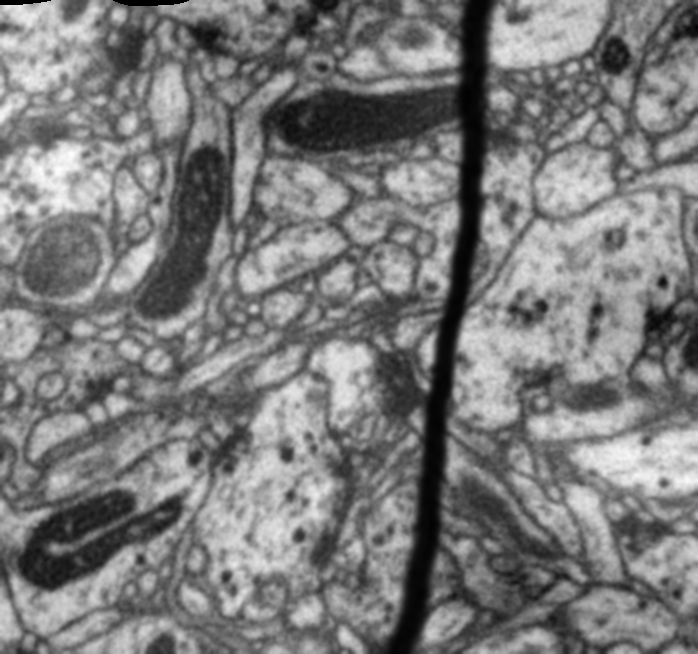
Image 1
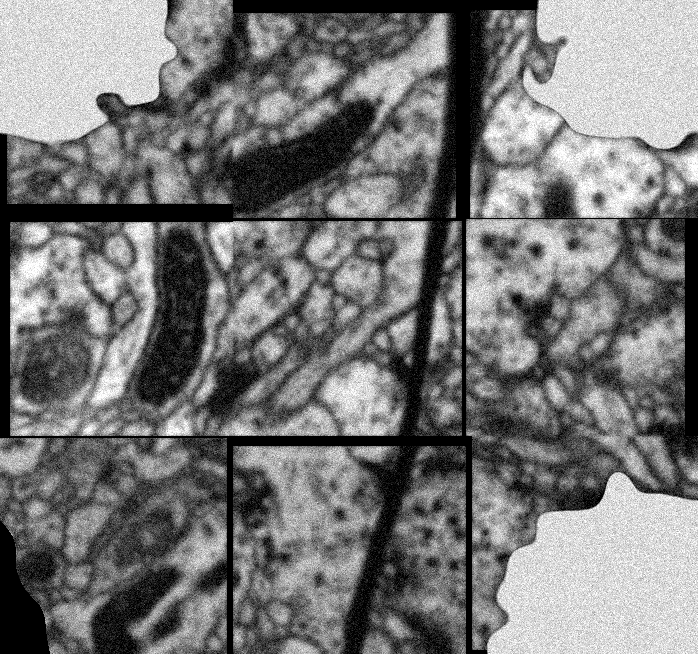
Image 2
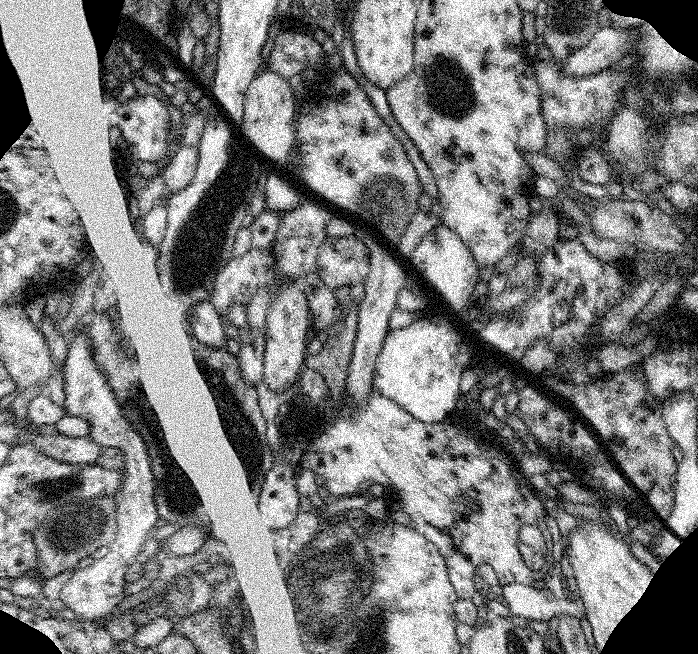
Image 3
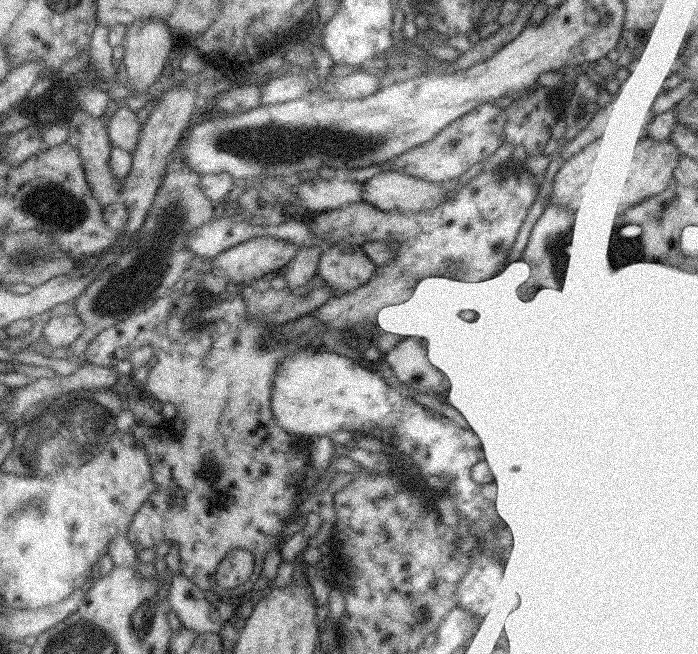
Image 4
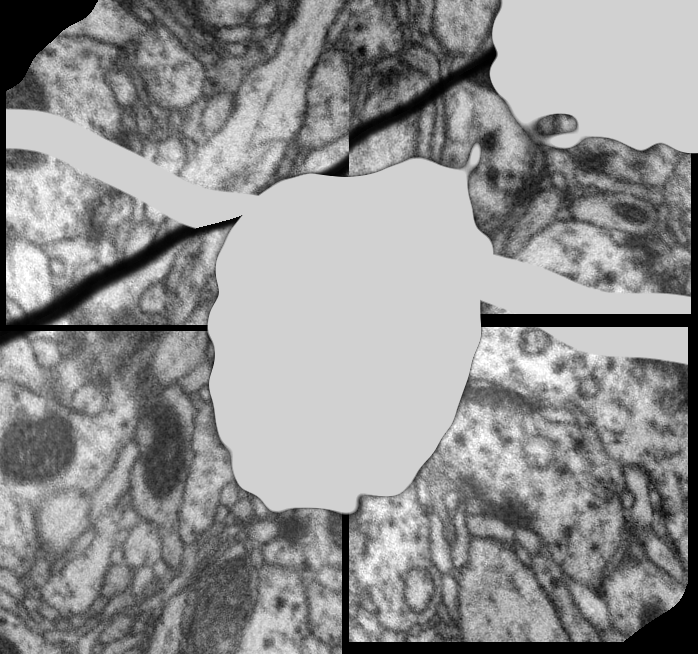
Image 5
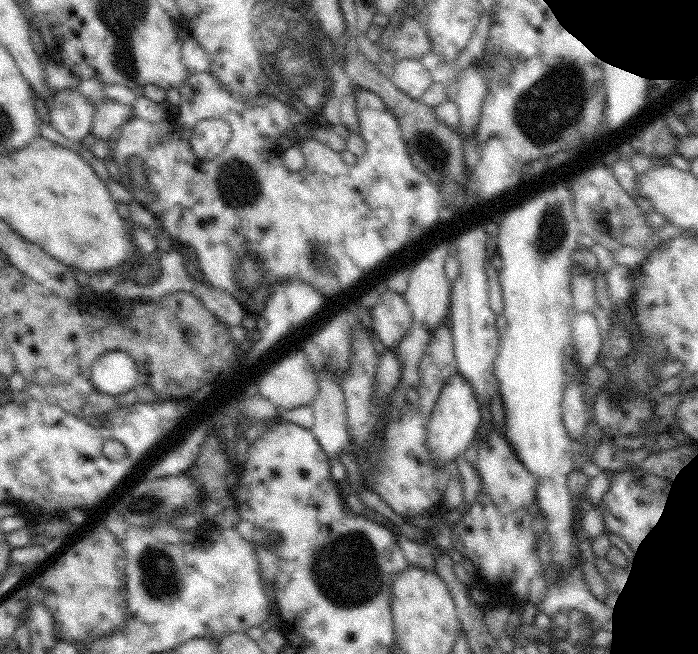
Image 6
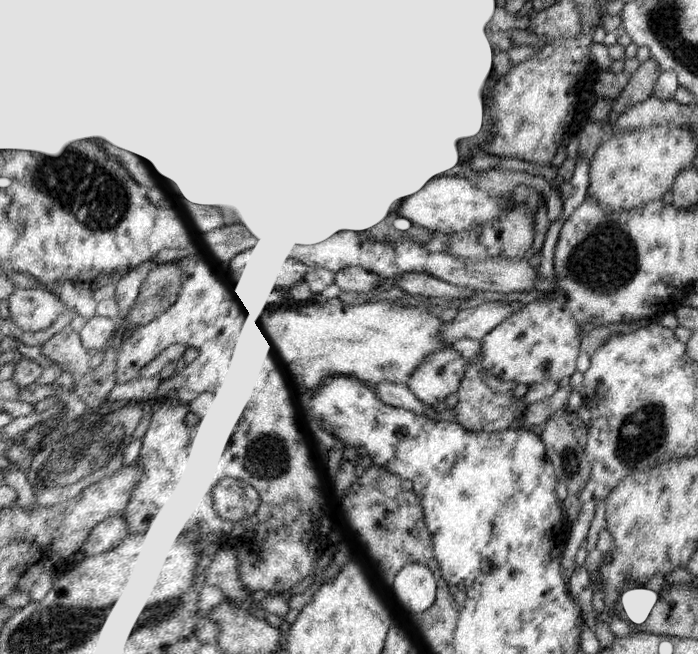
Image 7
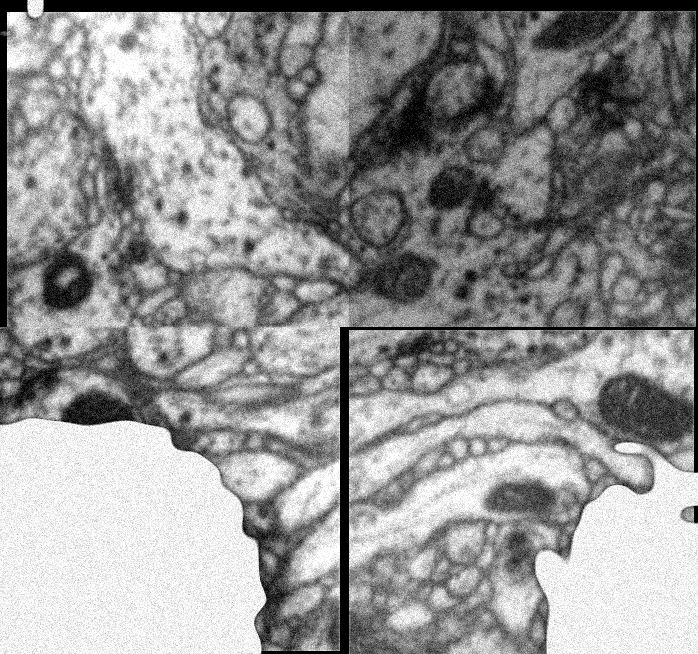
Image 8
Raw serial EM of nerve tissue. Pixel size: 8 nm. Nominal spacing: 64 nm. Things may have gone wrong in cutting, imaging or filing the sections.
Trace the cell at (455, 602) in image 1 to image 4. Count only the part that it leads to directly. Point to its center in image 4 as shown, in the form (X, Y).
(461, 625)

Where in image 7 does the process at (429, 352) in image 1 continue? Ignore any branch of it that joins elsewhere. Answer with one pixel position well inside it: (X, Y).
(442, 373)

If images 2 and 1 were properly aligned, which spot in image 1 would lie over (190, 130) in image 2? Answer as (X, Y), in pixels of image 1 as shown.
(247, 76)

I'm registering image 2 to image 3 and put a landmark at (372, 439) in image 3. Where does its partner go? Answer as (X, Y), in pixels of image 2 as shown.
(286, 429)

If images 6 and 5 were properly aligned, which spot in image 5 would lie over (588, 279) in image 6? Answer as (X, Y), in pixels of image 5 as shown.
(134, 244)

